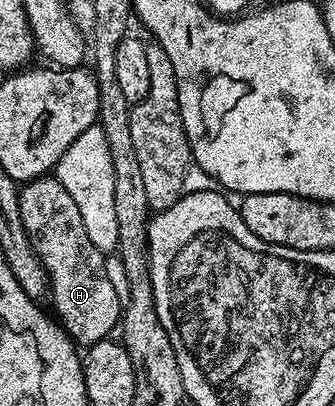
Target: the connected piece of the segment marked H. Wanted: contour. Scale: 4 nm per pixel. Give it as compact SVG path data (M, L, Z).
M42 177L31 182L24 182L19 192L19 208L21 221L31 239L31 245L40 265L47 271L49 303L55 306L58 322L72 340L79 345L99 343L112 334L111 330L121 323L121 295L115 292L115 283L107 272L104 252L89 241L89 233L85 229L85 221L81 221L81 209L77 209L73 197L69 197L65 185L61 185L54 177Z

